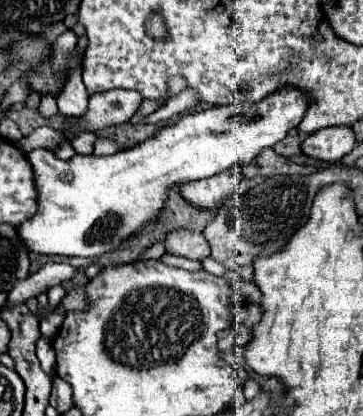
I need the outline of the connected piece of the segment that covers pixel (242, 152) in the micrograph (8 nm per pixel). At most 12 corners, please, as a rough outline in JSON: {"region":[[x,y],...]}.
{"region":[[301,91],[183,115],[115,155],[29,153],[29,251],[97,259],[171,187],[285,139]]}

